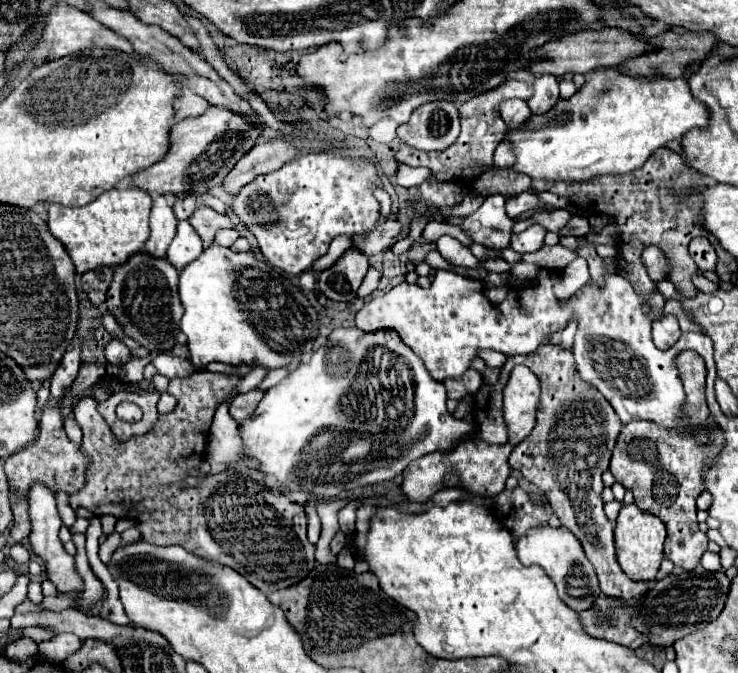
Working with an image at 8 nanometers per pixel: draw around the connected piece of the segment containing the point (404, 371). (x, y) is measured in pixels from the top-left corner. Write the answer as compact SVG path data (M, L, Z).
M349 327L349 329L335 329L331 331L327 343L319 349L313 351L311 359L307 363L301 363L295 371L291 371L279 385L271 387L265 391L263 399L259 401L259 407L255 409L253 417L249 417L245 423L239 425L239 433L245 441L247 453L261 463L261 471L267 475L273 475L281 487L285 489L297 489L297 491L307 491L311 495L317 495L319 499L323 497L337 497L343 491L349 489L357 489L357 487L365 487L365 485L375 485L387 479L393 479L395 475L399 475L411 461L433 453L433 451L447 451L449 447L453 447L453 443L459 443L459 439L473 435L473 425L465 423L461 419L455 419L447 407L445 407L445 387L443 383L435 381L429 371L425 369L423 361L413 353L411 347L407 347L401 337L397 335L397 331L393 329L383 329L383 331L361 331L357 327Z

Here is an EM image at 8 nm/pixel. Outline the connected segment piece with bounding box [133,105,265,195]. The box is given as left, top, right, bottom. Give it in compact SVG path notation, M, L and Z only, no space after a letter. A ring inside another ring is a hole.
M211 105L203 115L179 121L171 131L171 147L165 159L157 161L147 171L133 175L133 183L149 193L193 191L195 195L215 187L233 169L233 165L257 143L265 125L255 125L247 115L239 115L225 107Z

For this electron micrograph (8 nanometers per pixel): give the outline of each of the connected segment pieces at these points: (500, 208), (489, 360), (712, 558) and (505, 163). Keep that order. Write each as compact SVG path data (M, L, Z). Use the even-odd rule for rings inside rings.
M489 195L485 203L471 215L461 217L459 227L465 235L473 239L473 243L503 249L509 245L511 231L515 227L515 219L505 213L506 200L510 195Z
M481 350L478 351L479 357L486 363L489 367L501 367L504 365L507 357L500 352L493 350Z
M707 550L701 558L701 565L709 573L719 571L721 569L719 554Z
M504 139L496 148L493 157L493 165L497 168L510 168L515 162L515 156L511 151L511 144Z

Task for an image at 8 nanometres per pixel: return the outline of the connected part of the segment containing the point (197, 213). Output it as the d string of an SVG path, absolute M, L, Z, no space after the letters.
M201 205L193 211L193 215L189 217L189 223L193 225L193 229L197 231L197 235L203 239L203 245L209 247L213 241L213 235L217 229L221 227L233 227L229 215L221 215L217 211L213 211L207 205Z

